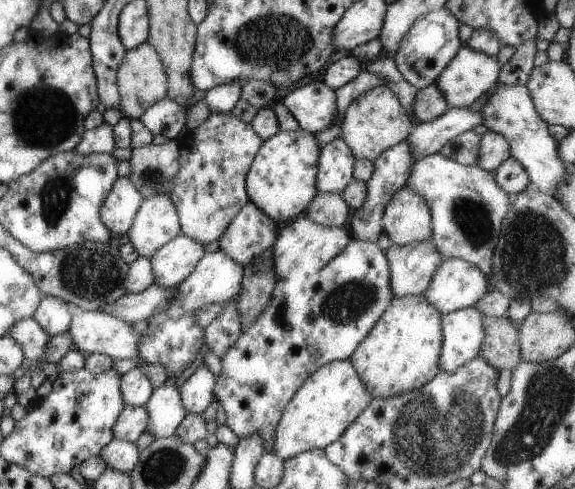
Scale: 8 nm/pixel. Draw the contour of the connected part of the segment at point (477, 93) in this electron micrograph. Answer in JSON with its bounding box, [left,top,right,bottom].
[435,46,501,107]

